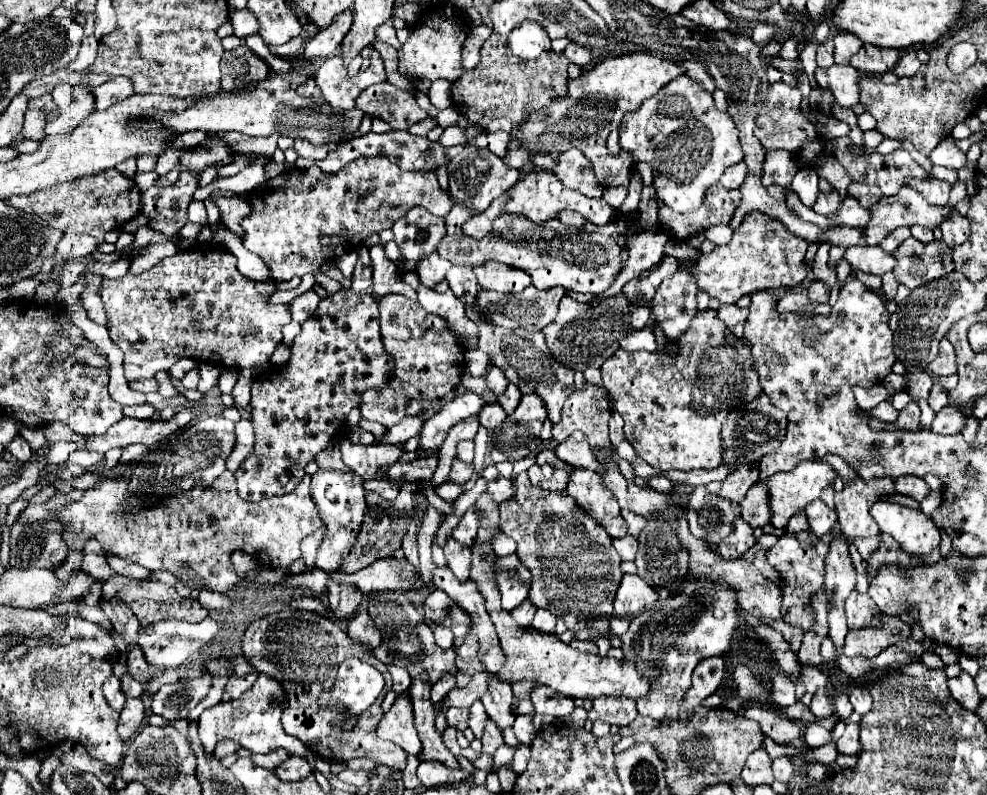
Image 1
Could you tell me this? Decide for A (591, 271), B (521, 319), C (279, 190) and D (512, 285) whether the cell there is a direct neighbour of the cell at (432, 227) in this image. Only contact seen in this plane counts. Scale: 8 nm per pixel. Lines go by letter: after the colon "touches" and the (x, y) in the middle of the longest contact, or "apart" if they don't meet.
A: touches (445, 234)
B: apart
C: touches (414, 207)
D: apart

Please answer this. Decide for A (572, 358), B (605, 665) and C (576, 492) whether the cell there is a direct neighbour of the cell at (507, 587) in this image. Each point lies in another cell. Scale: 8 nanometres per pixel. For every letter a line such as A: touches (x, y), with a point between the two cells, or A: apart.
A: apart
B: touches (498, 587)
C: apart

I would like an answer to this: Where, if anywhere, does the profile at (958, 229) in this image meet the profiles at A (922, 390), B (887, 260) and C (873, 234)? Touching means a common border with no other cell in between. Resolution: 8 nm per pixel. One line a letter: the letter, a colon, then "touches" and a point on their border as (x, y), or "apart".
A: apart
B: apart
C: touches (947, 216)

